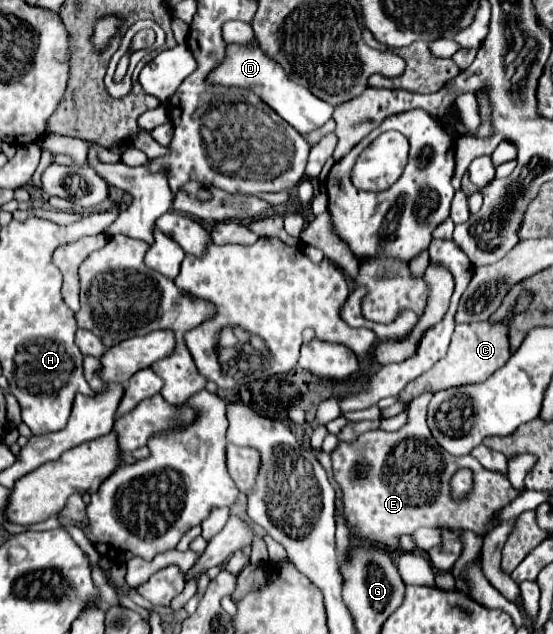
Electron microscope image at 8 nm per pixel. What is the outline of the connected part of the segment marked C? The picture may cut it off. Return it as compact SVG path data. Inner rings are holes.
M481 321L481 323L455 325L447 355L441 361L437 361L431 371L427 371L419 379L415 379L415 383L409 383L399 393L399 401L409 405L415 397L419 397L423 393L437 393L443 389L483 383L485 379L491 377L491 373L501 369L509 357L511 357L511 353L509 353L509 343L507 343L507 327L503 327L503 323Z

